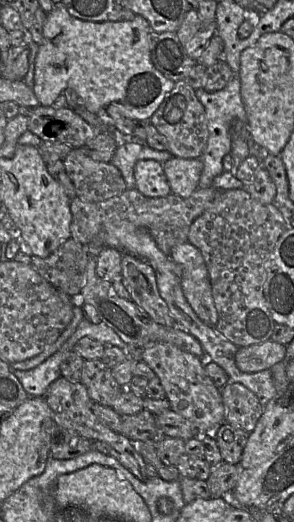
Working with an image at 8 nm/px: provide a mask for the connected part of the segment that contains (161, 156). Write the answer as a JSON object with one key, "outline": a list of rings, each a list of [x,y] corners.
{"outline":[[[113,129],[117,149],[112,158],[114,165],[122,174],[127,190],[136,189],[134,166],[140,160],[155,160],[163,164],[172,154],[169,151],[157,151],[144,142],[125,137],[117,129]]]}

